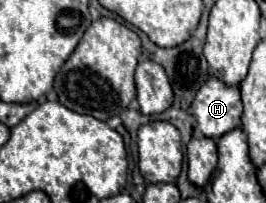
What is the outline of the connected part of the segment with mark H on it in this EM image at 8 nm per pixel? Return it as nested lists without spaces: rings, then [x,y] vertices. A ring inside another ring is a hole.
[[[211,77],[195,95],[191,113],[199,131],[209,139],[221,139],[225,133],[241,127],[243,105],[237,87],[227,87]]]

